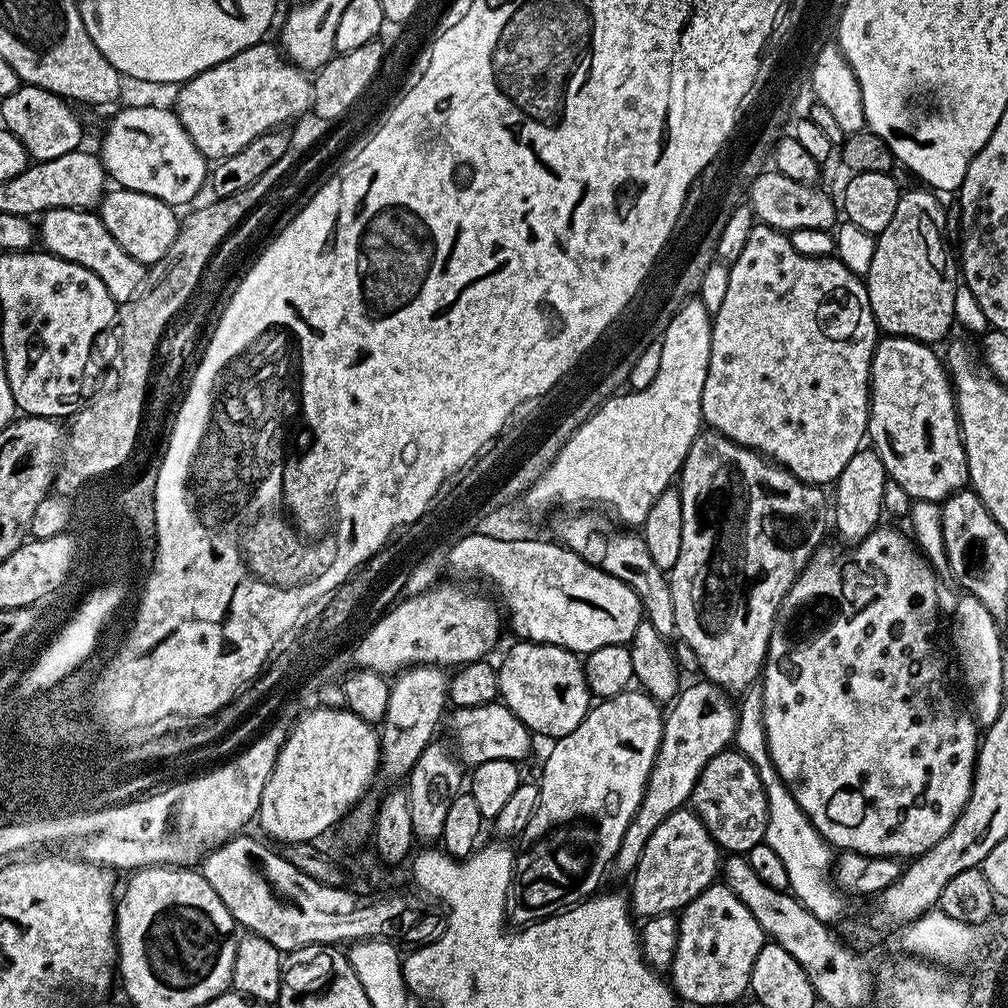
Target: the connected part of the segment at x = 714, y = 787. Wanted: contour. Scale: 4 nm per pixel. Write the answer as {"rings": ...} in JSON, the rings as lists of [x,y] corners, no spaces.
{"rings":[[[725,750],[714,758],[710,758],[710,762],[706,762],[706,766],[692,791],[690,807],[706,826],[706,830],[712,836],[712,841],[725,853],[746,854],[754,846],[764,843],[766,822],[768,821],[766,790],[762,786],[762,782],[758,782],[758,770],[754,770],[750,758],[746,758],[741,752]]]}

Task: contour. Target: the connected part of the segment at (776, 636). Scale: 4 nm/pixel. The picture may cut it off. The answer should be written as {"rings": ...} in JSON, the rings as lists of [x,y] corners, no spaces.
{"rings":[[[877,526],[870,535],[858,541],[849,551],[852,552],[849,556],[835,556],[828,546],[817,548],[812,559],[792,583],[792,588],[780,604],[768,643],[768,656],[764,660],[764,733],[768,753],[782,782],[790,794],[794,794],[794,802],[798,802],[800,809],[808,815],[820,837],[827,840],[833,849],[871,856],[915,858],[930,850],[934,842],[942,842],[942,838],[946,838],[950,826],[954,826],[958,814],[962,814],[970,798],[972,775],[976,772],[978,724],[967,711],[964,713],[956,705],[944,681],[944,660],[936,649],[936,619],[940,616],[940,596],[936,593],[937,573],[907,535],[904,537],[902,533],[884,527]]]}

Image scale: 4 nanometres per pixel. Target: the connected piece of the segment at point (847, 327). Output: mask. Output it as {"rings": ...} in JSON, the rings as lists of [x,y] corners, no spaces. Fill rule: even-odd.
{"rings":[[[757,223],[750,230],[750,238],[746,238],[746,246],[742,250],[742,254],[738,257],[738,262],[734,262],[728,270],[730,274],[730,286],[726,290],[726,298],[722,302],[722,306],[718,306],[718,310],[712,316],[712,337],[710,338],[710,366],[706,370],[706,386],[702,386],[702,398],[700,399],[700,415],[703,423],[707,425],[711,431],[722,434],[726,438],[730,438],[730,442],[734,442],[743,448],[749,448],[751,452],[758,452],[765,460],[771,460],[773,464],[778,464],[785,468],[790,474],[794,474],[794,478],[798,478],[807,484],[815,484],[817,486],[831,485],[838,478],[838,474],[842,474],[842,470],[846,470],[846,462],[850,462],[850,458],[854,458],[854,454],[859,452],[865,443],[868,434],[868,398],[870,389],[870,374],[872,373],[872,355],[876,349],[876,341],[878,339],[878,327],[876,319],[872,313],[870,306],[870,298],[868,297],[868,285],[859,275],[850,271],[840,261],[840,259],[832,256],[807,256],[806,254],[798,254],[798,250],[794,250],[791,239],[785,233],[780,232],[777,228],[772,228],[769,224]]]}

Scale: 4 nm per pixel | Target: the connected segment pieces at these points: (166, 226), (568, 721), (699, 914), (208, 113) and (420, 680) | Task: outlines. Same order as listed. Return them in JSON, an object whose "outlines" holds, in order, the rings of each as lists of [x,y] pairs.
{"outlines":[[[[119,186],[105,191],[98,204],[98,215],[106,230],[110,230],[110,238],[145,266],[156,264],[167,254],[170,246],[174,246],[174,238],[180,229],[180,220],[176,216],[177,209],[173,205],[162,202],[150,194],[135,192]]],[[[516,642],[516,645],[505,654],[504,661],[501,664],[499,662],[497,672],[499,699],[528,727],[529,732],[537,737],[559,738],[578,730],[582,718],[586,718],[594,700],[592,693],[588,691],[588,679],[584,673],[581,657],[577,653],[553,644]]],[[[717,882],[710,885],[698,898],[694,898],[678,913],[680,937],[678,950],[674,954],[674,962],[670,969],[670,984],[681,1001],[689,1000],[692,1004],[732,1004],[740,1000],[749,991],[754,970],[754,958],[758,958],[758,950],[766,943],[762,926],[746,910],[742,898],[734,894],[727,884]]],[[[261,42],[234,54],[226,62],[198,74],[179,89],[174,103],[176,117],[182,122],[186,134],[209,161],[217,162],[238,154],[260,135],[271,132],[278,124],[291,125],[312,107],[312,80],[305,69],[292,63],[275,43]]],[[[413,666],[395,673],[390,684],[392,703],[382,721],[379,771],[383,775],[385,772],[388,776],[407,777],[422,750],[433,743],[432,735],[440,724],[444,706],[449,703],[450,676],[444,672],[447,671],[440,666]]]]}

